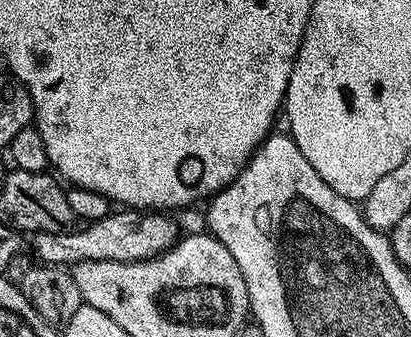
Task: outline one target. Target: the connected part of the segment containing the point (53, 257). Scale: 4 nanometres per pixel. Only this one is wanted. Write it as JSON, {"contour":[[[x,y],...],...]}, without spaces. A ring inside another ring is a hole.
{"contour":[[[130,207],[122,211],[112,211],[105,219],[97,219],[90,222],[86,227],[75,227],[70,231],[62,233],[36,233],[30,238],[31,245],[35,248],[38,260],[45,265],[56,267],[70,267],[88,261],[89,259],[109,259],[110,261],[144,261],[150,257],[155,257],[158,253],[163,253],[170,249],[181,236],[181,230],[170,221],[170,216],[159,211],[139,212]]]}

